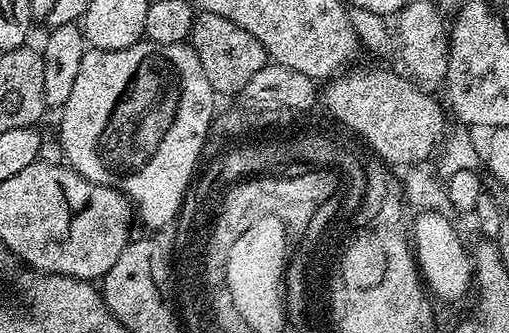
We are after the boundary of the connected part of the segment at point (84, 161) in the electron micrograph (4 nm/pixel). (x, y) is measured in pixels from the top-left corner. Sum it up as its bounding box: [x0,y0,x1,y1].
[59,38,215,230]

